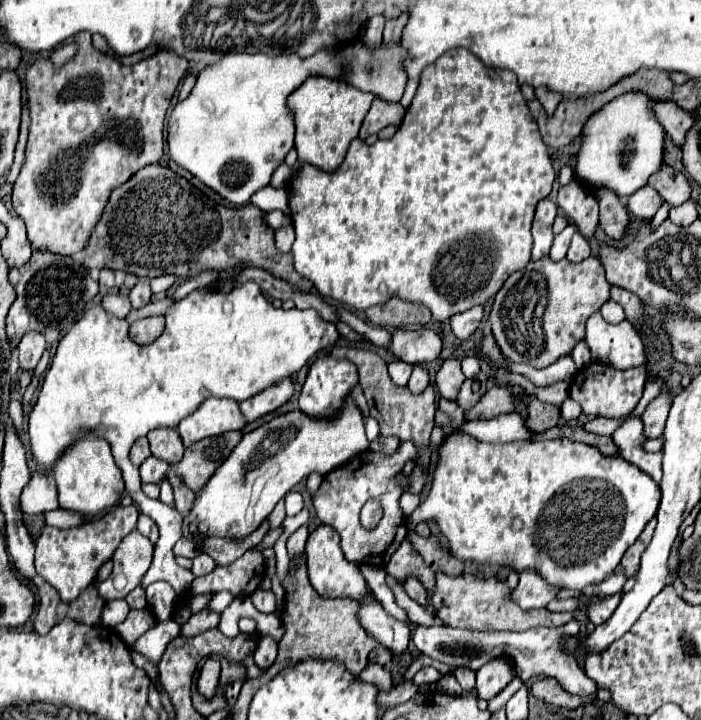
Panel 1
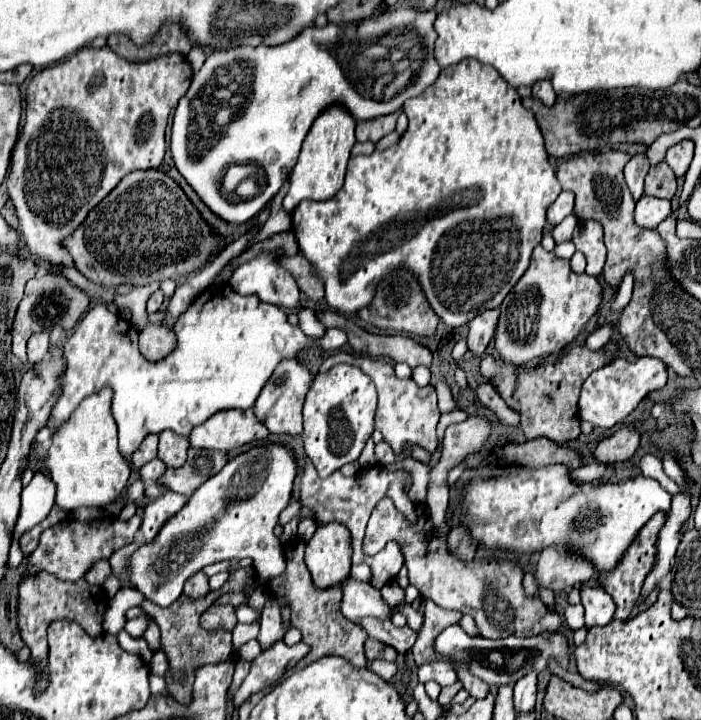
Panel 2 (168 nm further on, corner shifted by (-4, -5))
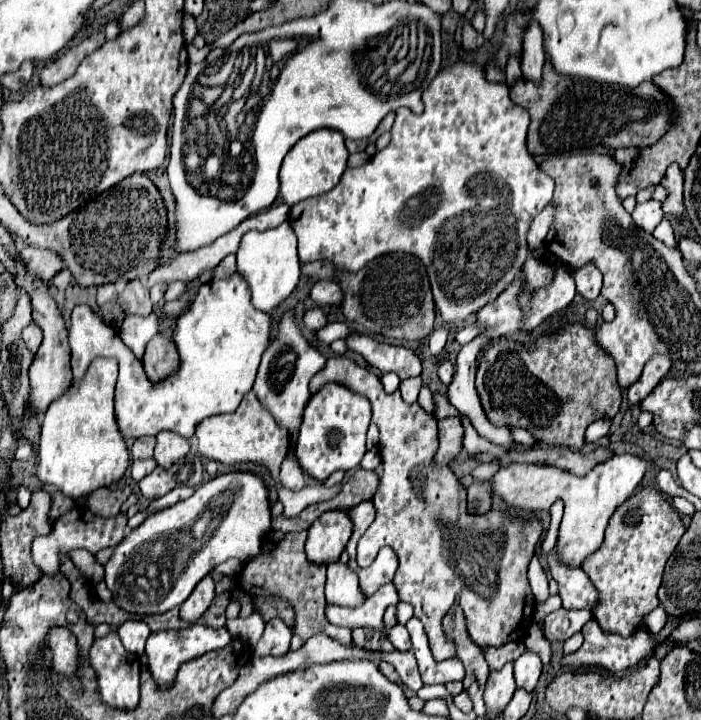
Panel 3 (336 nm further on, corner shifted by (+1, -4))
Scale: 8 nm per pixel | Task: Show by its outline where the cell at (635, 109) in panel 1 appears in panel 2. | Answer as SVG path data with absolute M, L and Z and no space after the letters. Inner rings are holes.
M634 155L628 163L626 163L626 167L624 167L624 177L626 177L626 183L628 183L628 189L630 189L630 193L632 193L632 197L638 201L640 197L642 197L642 193L644 193L644 177L646 177L646 173L648 173L648 167L650 167L650 163L648 163L648 159L646 159L646 155Z

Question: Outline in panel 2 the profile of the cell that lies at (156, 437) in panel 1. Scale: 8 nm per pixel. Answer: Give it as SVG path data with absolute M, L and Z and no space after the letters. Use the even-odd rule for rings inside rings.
M162 431L160 433L160 445L158 445L158 457L166 463L166 467L182 467L186 461L188 451L188 439L174 433L174 431Z

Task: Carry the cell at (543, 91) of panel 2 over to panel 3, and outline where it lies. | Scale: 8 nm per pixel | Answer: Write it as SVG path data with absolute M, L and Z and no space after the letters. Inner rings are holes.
M533 22L523 38L523 60L521 60L523 78L539 84L543 66L545 66L545 54L541 46L541 28Z

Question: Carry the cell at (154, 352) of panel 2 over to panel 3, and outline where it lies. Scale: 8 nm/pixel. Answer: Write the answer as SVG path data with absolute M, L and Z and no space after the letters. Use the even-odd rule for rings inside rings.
M157 334L147 344L143 354L143 368L149 374L149 380L157 382L169 376L173 370L177 370L177 366L179 366L179 356L175 344L167 336Z

